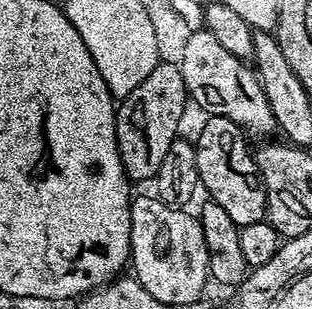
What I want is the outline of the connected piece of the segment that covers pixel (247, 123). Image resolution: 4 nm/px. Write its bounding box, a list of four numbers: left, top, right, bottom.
[180,31,277,138]

